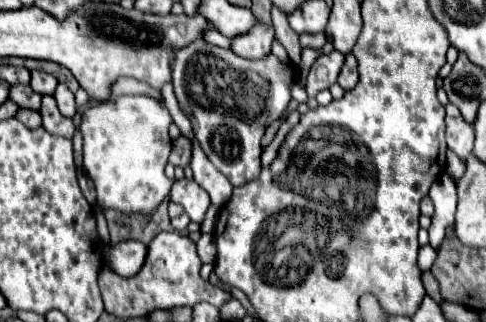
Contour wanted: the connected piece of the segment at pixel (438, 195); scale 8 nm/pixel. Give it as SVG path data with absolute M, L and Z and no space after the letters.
M442 173L434 181L430 189L430 199L434 201L434 215L428 233L430 233L430 245L438 249L446 235L446 229L454 225L454 213L456 213L456 183L450 179L448 173Z

